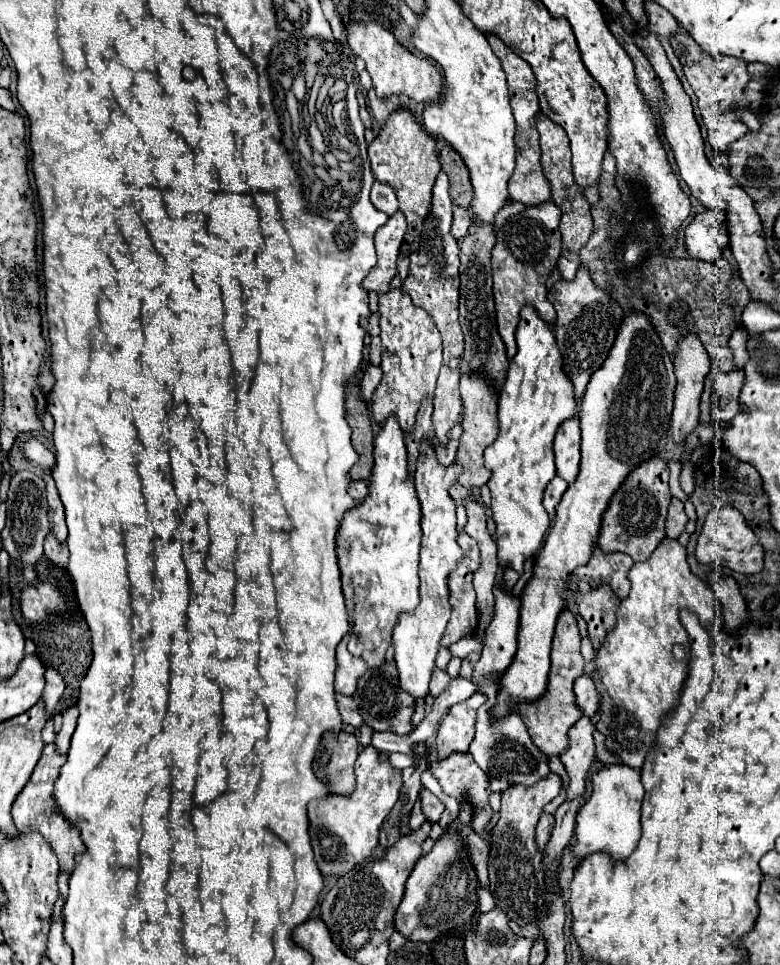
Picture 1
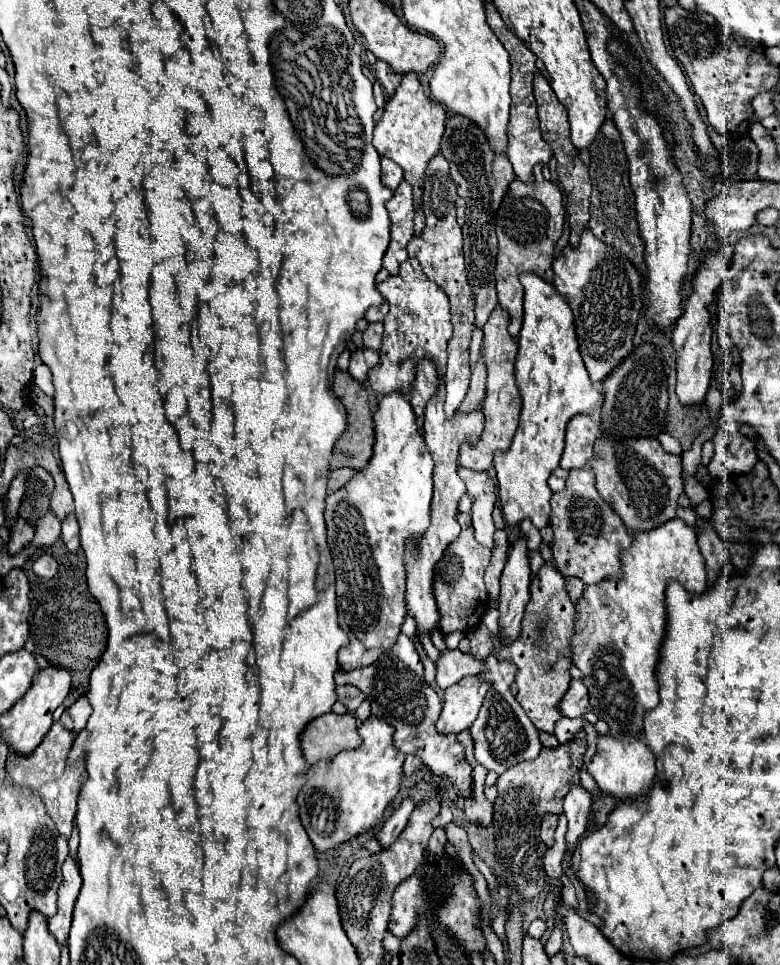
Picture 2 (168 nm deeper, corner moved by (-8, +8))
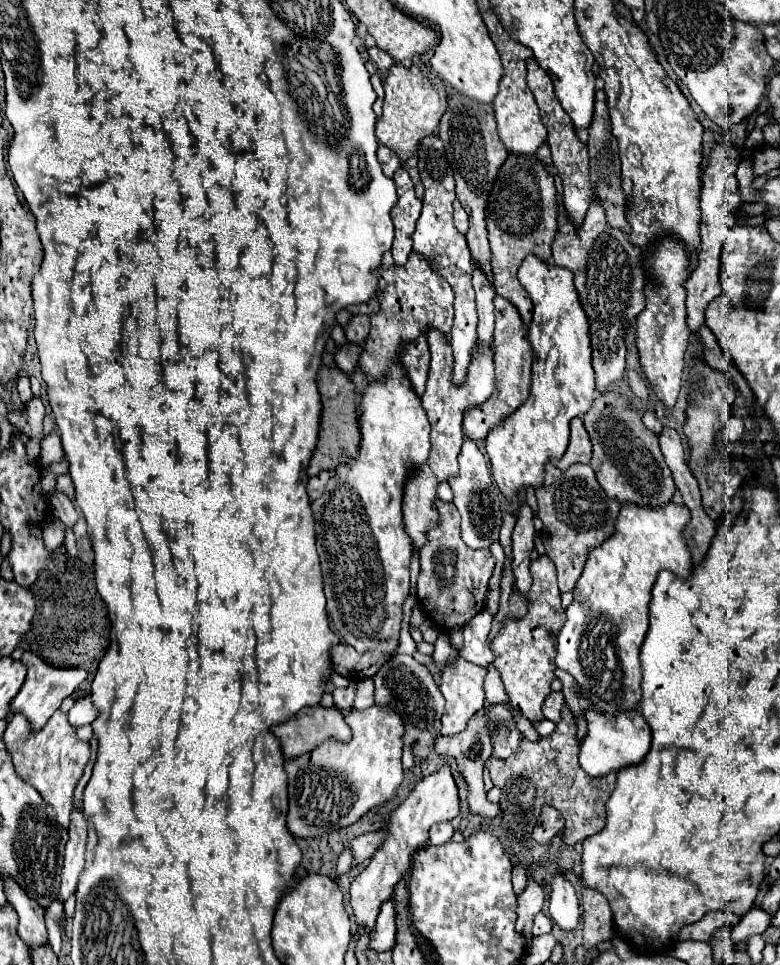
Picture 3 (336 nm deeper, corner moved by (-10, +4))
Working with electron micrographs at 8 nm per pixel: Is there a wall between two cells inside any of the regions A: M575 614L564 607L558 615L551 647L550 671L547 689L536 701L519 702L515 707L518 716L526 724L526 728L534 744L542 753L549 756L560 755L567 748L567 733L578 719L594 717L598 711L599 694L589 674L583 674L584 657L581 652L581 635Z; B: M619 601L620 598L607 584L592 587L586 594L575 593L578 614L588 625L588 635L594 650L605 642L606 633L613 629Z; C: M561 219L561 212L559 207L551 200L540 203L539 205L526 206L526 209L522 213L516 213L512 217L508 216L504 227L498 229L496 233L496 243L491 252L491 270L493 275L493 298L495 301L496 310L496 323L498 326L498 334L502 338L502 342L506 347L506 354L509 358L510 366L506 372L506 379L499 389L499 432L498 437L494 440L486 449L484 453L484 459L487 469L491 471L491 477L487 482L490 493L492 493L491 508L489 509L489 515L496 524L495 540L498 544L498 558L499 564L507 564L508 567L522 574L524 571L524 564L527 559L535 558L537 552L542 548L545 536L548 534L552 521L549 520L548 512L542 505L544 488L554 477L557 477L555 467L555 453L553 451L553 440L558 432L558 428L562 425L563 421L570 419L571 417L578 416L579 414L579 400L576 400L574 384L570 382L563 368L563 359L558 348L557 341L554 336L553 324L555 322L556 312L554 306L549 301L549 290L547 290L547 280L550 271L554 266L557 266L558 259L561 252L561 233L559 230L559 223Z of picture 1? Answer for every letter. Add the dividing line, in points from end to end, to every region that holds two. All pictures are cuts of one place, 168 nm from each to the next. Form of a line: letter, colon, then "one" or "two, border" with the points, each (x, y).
A: two, border (583, 674), (573, 682), (572, 686), (575, 704), (583, 715)
B: one
C: two, border (552, 324), (544, 320), (527, 303), (519, 311), (514, 332), (516, 352), (510, 360)

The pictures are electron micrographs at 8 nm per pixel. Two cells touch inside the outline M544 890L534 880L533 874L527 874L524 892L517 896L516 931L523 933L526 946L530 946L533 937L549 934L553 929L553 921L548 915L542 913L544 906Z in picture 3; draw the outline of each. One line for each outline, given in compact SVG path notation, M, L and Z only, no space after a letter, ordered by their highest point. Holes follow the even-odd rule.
M527 874L527 881L524 892L517 896L516 908L516 931L523 933L526 938L526 946L532 943L532 926L535 915L542 912L544 906L544 890L539 883L534 880L533 874Z
M538 912L535 915L532 926L532 936L538 937L539 935L549 934L553 929L553 921L548 915Z

